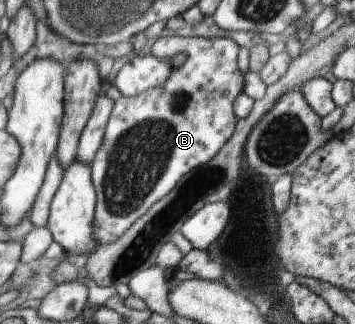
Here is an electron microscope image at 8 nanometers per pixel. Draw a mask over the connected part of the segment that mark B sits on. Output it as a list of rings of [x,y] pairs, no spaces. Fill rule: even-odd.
[[[165,32],[159,38],[156,39],[152,45],[151,53],[159,58],[173,58],[176,54],[184,54],[185,62],[179,67],[172,70],[170,77],[164,81],[163,85],[159,88],[150,88],[142,93],[136,94],[135,96],[124,97],[120,96],[113,103],[113,110],[111,111],[105,134],[103,137],[102,145],[100,149],[94,155],[94,159],[91,161],[91,178],[97,200],[95,203],[95,212],[92,220],[92,233],[95,237],[95,242],[98,246],[112,243],[116,241],[128,228],[139,218],[144,215],[145,211],[148,211],[154,203],[159,199],[162,199],[165,195],[170,193],[170,190],[176,185],[176,182],[192,169],[197,168],[202,163],[210,162],[211,159],[218,153],[218,150],[231,138],[234,133],[235,125],[237,124],[238,118],[233,110],[235,99],[243,91],[245,84],[245,75],[241,72],[241,69],[237,64],[237,57],[240,51],[240,46],[230,38],[204,38],[204,37],[183,37],[176,36]]]

